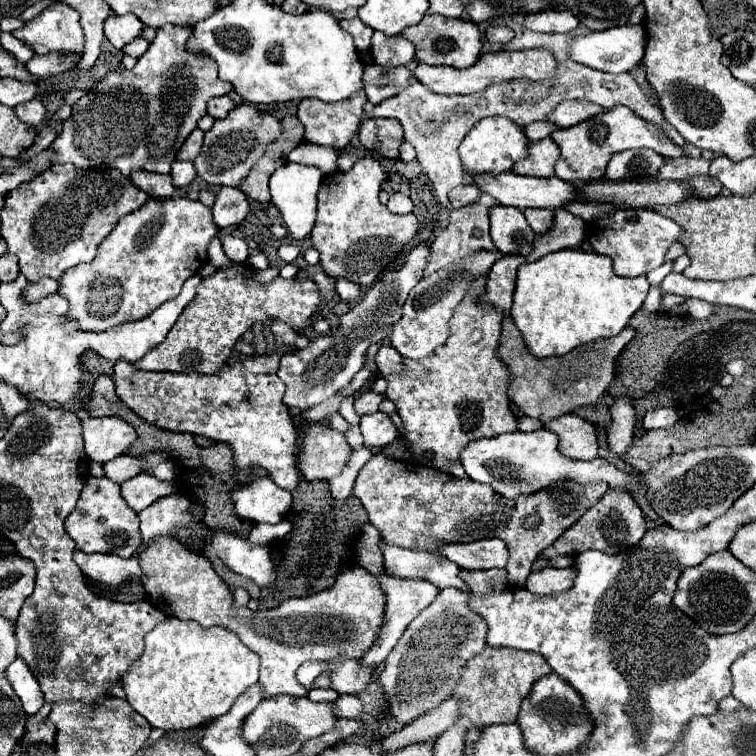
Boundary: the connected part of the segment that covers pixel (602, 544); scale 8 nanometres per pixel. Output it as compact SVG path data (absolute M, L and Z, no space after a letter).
M608 489L596 505L592 505L568 531L564 531L564 535L560 535L556 539L556 543L552 543L552 547L548 547L542 553L542 557L544 559L554 559L558 555L576 557L578 553L588 551L588 549L596 549L596 551L614 555L614 553L622 553L630 547L634 547L644 537L644 533L646 533L644 513L636 505L632 495L622 489Z

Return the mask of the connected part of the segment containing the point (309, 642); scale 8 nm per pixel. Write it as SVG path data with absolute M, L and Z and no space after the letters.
M172 537L158 539L152 547L146 547L140 553L140 565L146 575L146 579L142 581L144 589L150 597L150 601L160 611L164 611L166 615L178 617L178 619L194 619L204 627L214 627L214 625L226 627L226 629L238 633L242 643L260 655L260 661L262 661L260 663L260 683L264 685L264 697L274 697L280 693L288 693L294 697L306 697L306 689L300 687L294 677L296 669L304 661L360 659L374 645L374 641L380 635L380 627L382 627L382 619L384 619L384 591L382 591L376 575L372 575L368 569L364 569L360 565L342 571L336 577L334 585L320 593L314 593L310 597L300 597L300 599L288 599L274 609L256 611L256 613L246 607L234 609L232 593L228 587L224 587L222 579L212 569L212 563L200 553L188 551Z

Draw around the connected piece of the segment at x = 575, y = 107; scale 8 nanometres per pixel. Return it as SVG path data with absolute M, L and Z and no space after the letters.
M564 101L552 111L552 115L548 115L548 121L556 123L558 127L572 127L602 111L606 109L590 101Z

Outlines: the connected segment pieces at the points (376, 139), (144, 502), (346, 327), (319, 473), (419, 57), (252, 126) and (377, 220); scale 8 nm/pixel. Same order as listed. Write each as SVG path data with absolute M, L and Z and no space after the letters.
M366 119L360 125L358 137L366 149L378 151L386 159L398 159L402 125L396 119Z
M138 473L136 477L128 479L126 483L120 485L120 493L124 501L134 509L142 511L160 497L176 493L176 483L174 481L160 481L150 473Z
M430 243L416 245L408 255L406 263L398 271L390 271L380 281L376 281L364 295L364 299L340 317L340 329L336 339L314 339L306 349L298 349L294 353L284 353L280 359L278 377L286 383L284 405L292 409L310 409L320 405L322 401L336 395L344 389L352 377L364 367L364 353L372 343L380 343L384 339L384 331L388 331L388 323L396 323L400 319L402 305L410 293L410 289L422 279L422 271L426 267L430 255Z
M310 425L304 435L300 471L308 481L332 479L342 473L348 463L352 447L344 433L338 433L324 425Z
M426 15L420 21L420 25L406 27L406 31L402 31L402 37L414 43L416 61L426 63L426 65L448 65L448 67L464 69L478 61L480 49L482 49L480 31L472 21L444 19L442 15Z
M238 103L226 119L214 121L212 129L204 135L204 145L194 165L198 175L210 185L230 185L238 187L240 181L248 175L252 165L264 155L266 147L278 139L282 133L282 123L274 115L260 113L250 103Z
M362 157L350 171L336 171L322 179L318 193L318 219L312 229L312 245L320 251L324 271L358 285L372 285L390 261L416 237L422 225L414 213L396 215L378 201L382 184L388 179L374 157Z

